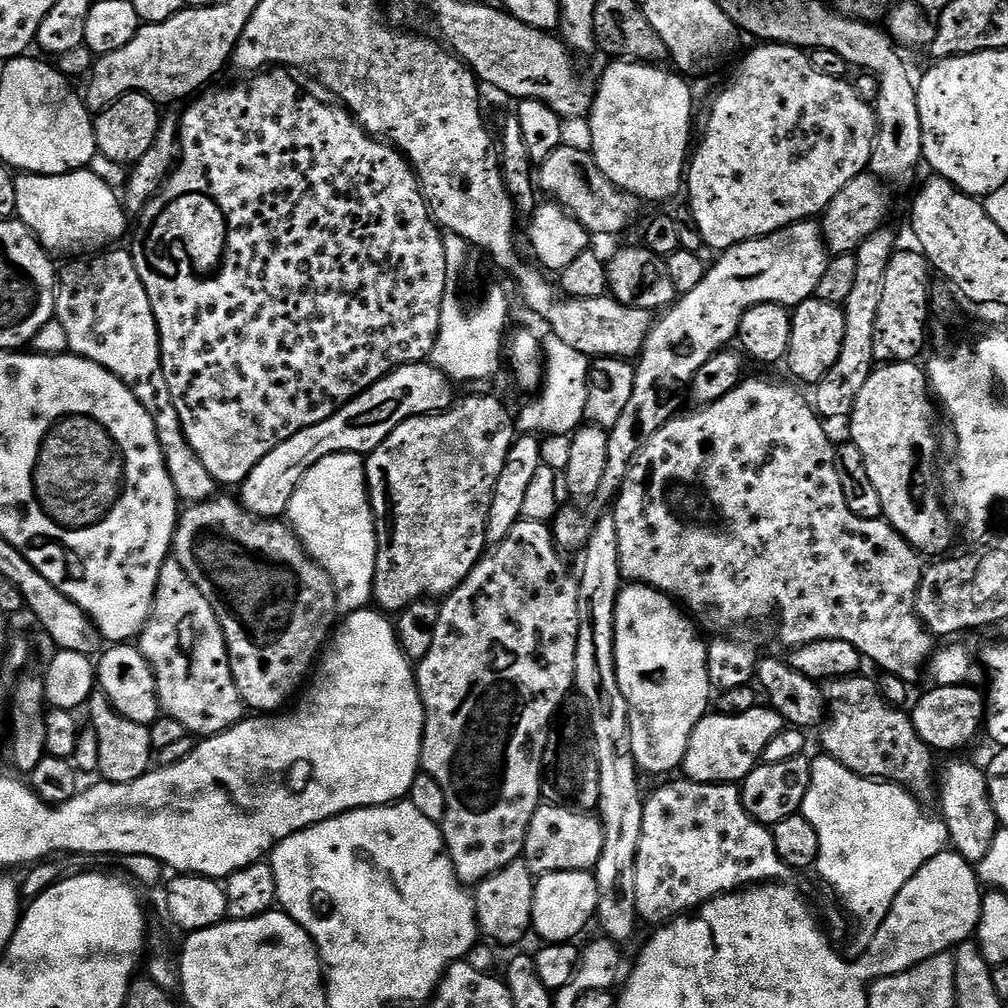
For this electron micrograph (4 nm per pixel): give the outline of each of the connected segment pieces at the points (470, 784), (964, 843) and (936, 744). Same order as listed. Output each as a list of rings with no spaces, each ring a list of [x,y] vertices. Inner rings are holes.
[[[520,434],[510,446],[510,454],[506,454],[506,462],[502,466],[502,474],[498,474],[498,482],[494,486],[494,498],[490,498],[490,514],[486,514],[486,538],[488,544],[496,549],[485,551],[480,560],[470,570],[470,574],[450,595],[443,597],[438,614],[438,626],[434,626],[434,642],[430,642],[430,650],[426,658],[415,665],[416,685],[424,707],[424,737],[422,738],[421,769],[438,786],[442,786],[442,794],[446,794],[446,814],[442,821],[444,845],[448,848],[448,857],[454,866],[454,874],[465,886],[475,886],[490,878],[498,870],[510,866],[510,862],[521,859],[524,855],[526,830],[530,830],[530,818],[534,818],[537,808],[542,803],[540,794],[540,773],[544,770],[544,751],[548,741],[548,733],[557,719],[556,711],[560,703],[573,691],[576,683],[576,651],[578,650],[578,594],[580,581],[568,569],[565,557],[556,546],[552,537],[551,527],[545,522],[534,522],[522,518],[522,505],[530,487],[534,474],[542,467],[540,462],[541,437],[536,434]]]
[[[952,758],[945,766],[944,772],[938,776],[938,800],[940,796],[940,812],[945,826],[948,828],[948,839],[951,847],[962,858],[969,862],[978,862],[986,858],[990,846],[998,831],[994,806],[988,793],[988,777],[985,769],[968,760]]]
[[[959,684],[958,686],[935,686],[929,687],[929,692],[921,698],[920,701],[913,703],[910,708],[910,715],[914,722],[914,730],[918,730],[918,738],[922,738],[922,742],[926,742],[926,746],[931,748],[933,753],[952,752],[948,754],[956,754],[959,748],[964,748],[976,735],[981,735],[982,725],[986,720],[986,696],[983,691],[980,692],[976,686]]]

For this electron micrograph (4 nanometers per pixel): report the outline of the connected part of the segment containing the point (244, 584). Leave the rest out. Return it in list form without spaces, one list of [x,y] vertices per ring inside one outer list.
[[[217,494],[211,500],[201,504],[189,504],[179,513],[176,533],[172,539],[172,552],[174,559],[182,566],[182,570],[186,570],[186,574],[190,574],[190,582],[194,582],[194,586],[198,586],[198,590],[202,590],[202,595],[206,598],[206,602],[210,602],[218,622],[222,626],[224,637],[228,643],[228,661],[232,667],[232,677],[238,686],[238,694],[244,700],[245,705],[256,714],[275,714],[281,711],[301,691],[302,685],[309,679],[322,649],[327,645],[337,627],[338,609],[334,582],[324,570],[308,557],[307,550],[300,545],[300,540],[296,537],[295,532],[283,519],[261,520],[259,516],[250,515],[239,499],[232,497],[231,500],[230,497],[223,496],[223,494]]]

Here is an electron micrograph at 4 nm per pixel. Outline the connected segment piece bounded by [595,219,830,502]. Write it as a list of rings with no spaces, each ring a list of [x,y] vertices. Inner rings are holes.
[[[815,219],[800,220],[796,224],[786,226],[769,236],[757,240],[747,240],[719,253],[720,261],[709,267],[702,278],[702,283],[690,294],[680,296],[676,303],[663,313],[664,316],[653,323],[648,331],[644,349],[635,361],[636,377],[634,378],[634,394],[630,394],[630,402],[626,410],[622,410],[618,422],[608,432],[608,457],[606,458],[606,474],[602,474],[602,484],[598,486],[595,499],[615,501],[620,488],[624,485],[626,474],[632,465],[632,459],[640,453],[642,446],[650,442],[650,438],[667,420],[677,415],[676,399],[689,391],[692,379],[710,362],[717,352],[727,349],[728,344],[737,339],[742,314],[759,304],[783,304],[795,306],[804,300],[813,299],[818,282],[822,282],[822,274],[826,274],[826,266],[830,253],[824,247],[824,237],[820,235],[820,225]]]

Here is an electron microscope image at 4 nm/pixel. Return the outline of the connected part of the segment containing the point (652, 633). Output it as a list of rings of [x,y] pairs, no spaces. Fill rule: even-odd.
[[[629,583],[621,587],[620,597],[616,603],[616,613],[614,614],[614,654],[616,655],[616,681],[622,690],[622,694],[628,703],[628,742],[632,748],[632,754],[636,759],[636,767],[641,773],[649,772],[652,776],[664,776],[667,772],[672,772],[681,767],[686,758],[686,746],[690,746],[690,734],[694,734],[694,726],[703,716],[709,715],[708,699],[713,699],[714,689],[708,677],[708,644],[702,635],[701,629],[694,623],[691,615],[681,605],[677,604],[672,597],[665,592],[660,592],[656,588],[650,588],[645,584]]]

